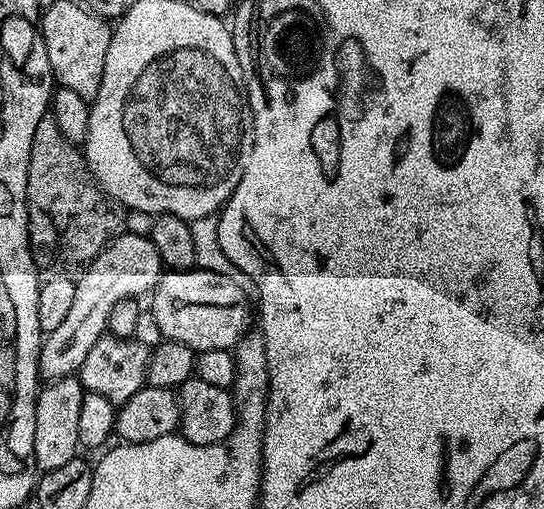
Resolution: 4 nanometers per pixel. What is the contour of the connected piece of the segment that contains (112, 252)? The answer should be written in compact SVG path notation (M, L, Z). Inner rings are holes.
M123 233L111 239L106 248L77 276L76 298L72 300L72 309L65 315L64 322L43 338L38 358L41 378L53 381L69 375L77 376L92 345L107 334L108 313L112 313L120 301L149 296L163 274L160 253L156 253L156 245L146 235Z

